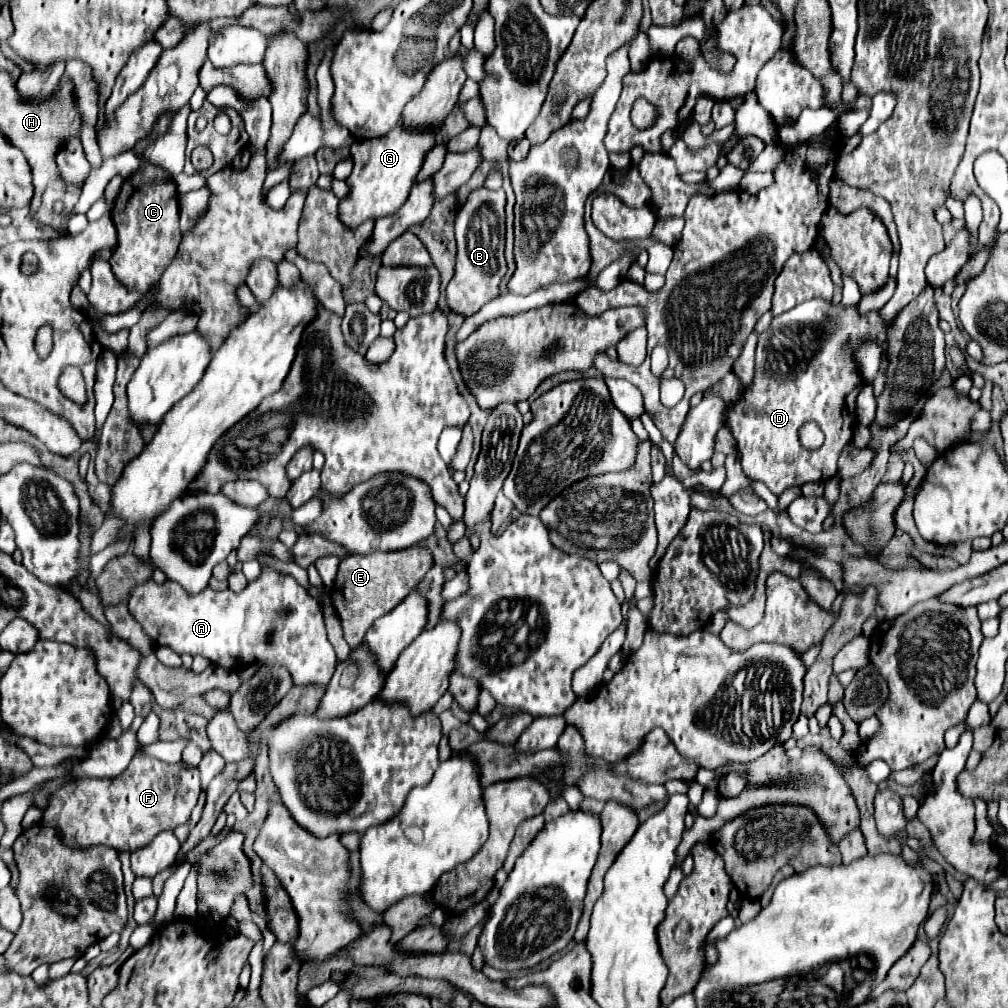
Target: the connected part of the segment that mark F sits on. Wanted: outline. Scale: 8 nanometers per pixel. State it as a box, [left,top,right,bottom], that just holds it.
[44,752,200,852]

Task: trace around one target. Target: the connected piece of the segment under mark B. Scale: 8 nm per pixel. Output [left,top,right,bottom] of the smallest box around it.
[446,188,506,316]

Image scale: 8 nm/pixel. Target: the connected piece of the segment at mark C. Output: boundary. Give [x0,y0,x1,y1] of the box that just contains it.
[110,112,182,292]

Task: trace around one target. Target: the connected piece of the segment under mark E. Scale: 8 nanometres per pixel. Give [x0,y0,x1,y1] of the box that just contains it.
[332,546,432,650]

